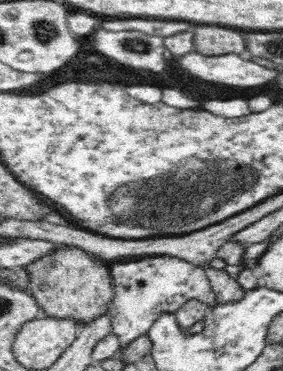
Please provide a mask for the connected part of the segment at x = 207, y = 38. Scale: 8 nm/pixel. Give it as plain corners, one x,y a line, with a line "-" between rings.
202,25
194,31
194,49
202,55
226,55
226,53
242,53
244,39
240,33
220,27
220,25

